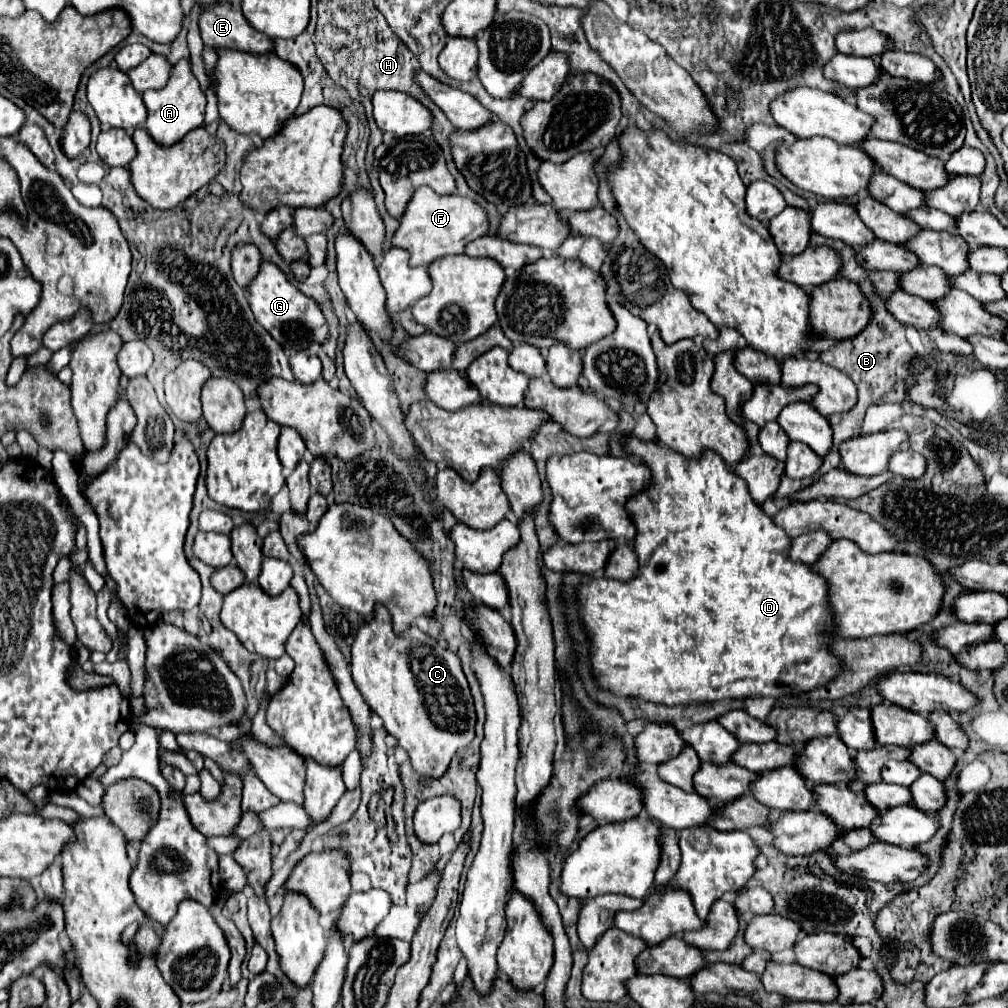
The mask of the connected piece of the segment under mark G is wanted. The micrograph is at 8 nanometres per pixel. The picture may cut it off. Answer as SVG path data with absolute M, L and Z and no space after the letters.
M263 262L259 274L249 284L249 304L255 314L255 320L287 350L307 350L311 342L327 342L329 340L329 324L319 308L319 304L297 290L285 276L281 268L271 262Z

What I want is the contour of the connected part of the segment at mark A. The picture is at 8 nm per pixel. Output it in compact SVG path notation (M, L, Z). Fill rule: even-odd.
M183 58L181 62L177 62L173 66L171 78L169 78L165 88L161 88L161 90L145 90L143 100L145 100L147 112L149 112L143 128L161 146L171 146L171 144L179 142L189 130L203 126L207 100L205 100L205 94L203 94L203 90L199 86L199 80L193 74L193 66L191 66L189 58Z

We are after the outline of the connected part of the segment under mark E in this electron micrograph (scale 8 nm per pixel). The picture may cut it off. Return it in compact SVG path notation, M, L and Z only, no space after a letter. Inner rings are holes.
M211 4L203 6L199 20L199 30L205 46L209 48L231 48L251 54L275 52L275 40L253 30L241 10L235 10L229 4Z

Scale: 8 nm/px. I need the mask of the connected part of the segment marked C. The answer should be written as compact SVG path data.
M377 606L373 620L361 626L361 630L357 632L351 646L351 672L369 708L383 718L385 730L397 738L401 748L409 752L411 764L417 774L427 778L441 778L441 774L445 774L445 770L449 768L455 752L471 744L471 740L475 738L477 716L459 658L453 652L439 648L435 638L423 634L417 626L413 626L403 638L397 638L393 634L393 620L389 618L385 606Z

